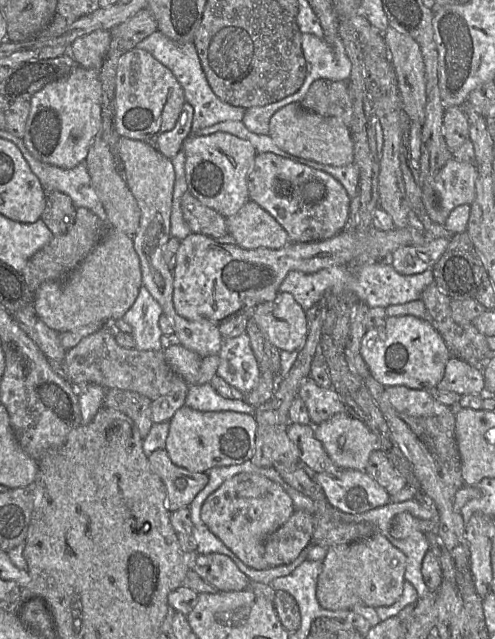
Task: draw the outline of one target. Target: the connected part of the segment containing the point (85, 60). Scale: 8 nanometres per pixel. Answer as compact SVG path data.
M95 30L75 39L69 46L69 54L79 66L99 71L110 43L111 34L108 30Z

